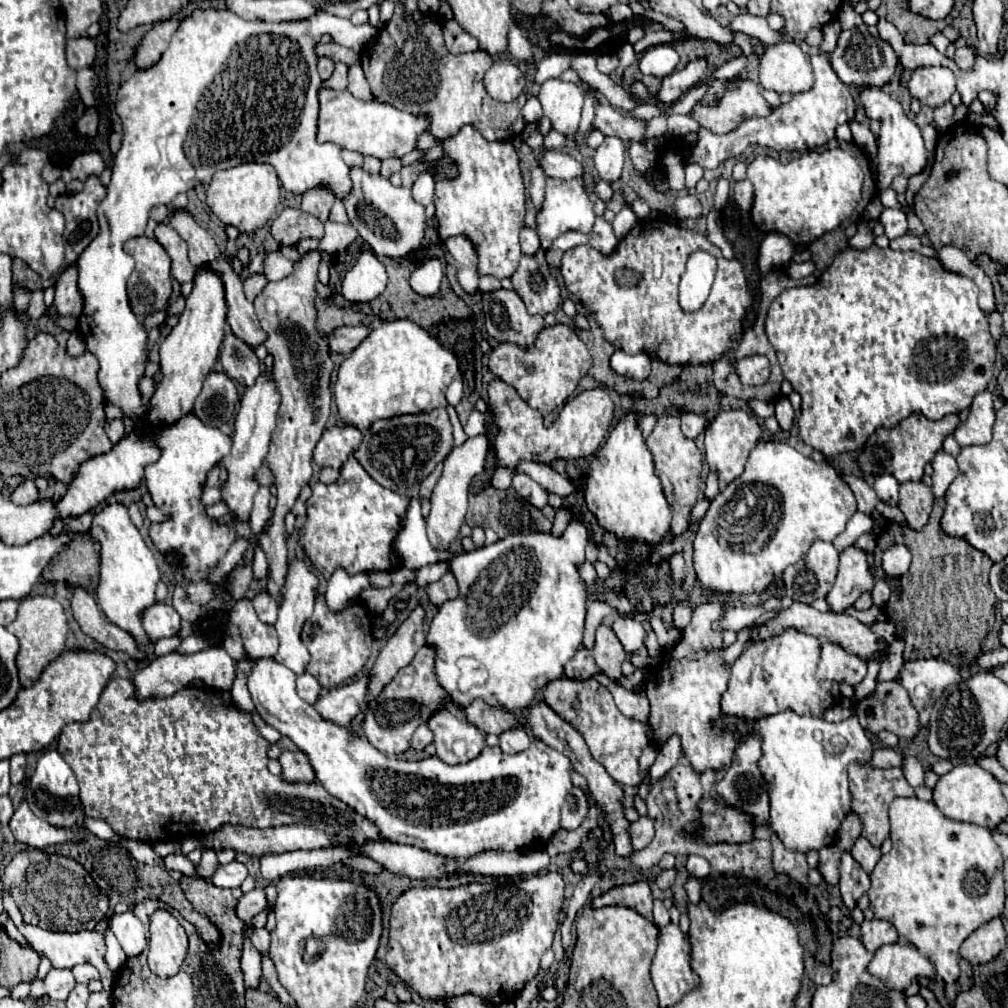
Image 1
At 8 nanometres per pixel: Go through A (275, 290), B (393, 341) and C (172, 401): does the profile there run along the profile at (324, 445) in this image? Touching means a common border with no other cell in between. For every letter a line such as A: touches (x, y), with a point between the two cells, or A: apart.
A: touches (316, 444)
B: touches (355, 426)
C: apart

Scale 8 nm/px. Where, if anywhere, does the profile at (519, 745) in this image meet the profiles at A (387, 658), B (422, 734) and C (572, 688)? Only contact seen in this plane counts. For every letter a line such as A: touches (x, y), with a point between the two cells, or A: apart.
A: apart
B: apart
C: apart

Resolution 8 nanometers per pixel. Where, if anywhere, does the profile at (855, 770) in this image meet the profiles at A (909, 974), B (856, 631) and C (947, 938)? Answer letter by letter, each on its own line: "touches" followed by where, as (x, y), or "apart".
A: apart
B: apart
C: touches (888, 809)

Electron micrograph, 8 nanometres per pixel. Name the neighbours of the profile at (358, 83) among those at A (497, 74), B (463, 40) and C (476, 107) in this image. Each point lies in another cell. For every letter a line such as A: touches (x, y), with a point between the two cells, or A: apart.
A: apart
B: apart
C: touches (367, 81)

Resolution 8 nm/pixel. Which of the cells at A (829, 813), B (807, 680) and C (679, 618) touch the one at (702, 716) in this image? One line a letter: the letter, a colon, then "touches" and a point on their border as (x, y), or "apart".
A: touches (724, 729)
B: touches (725, 690)
C: touches (689, 620)

